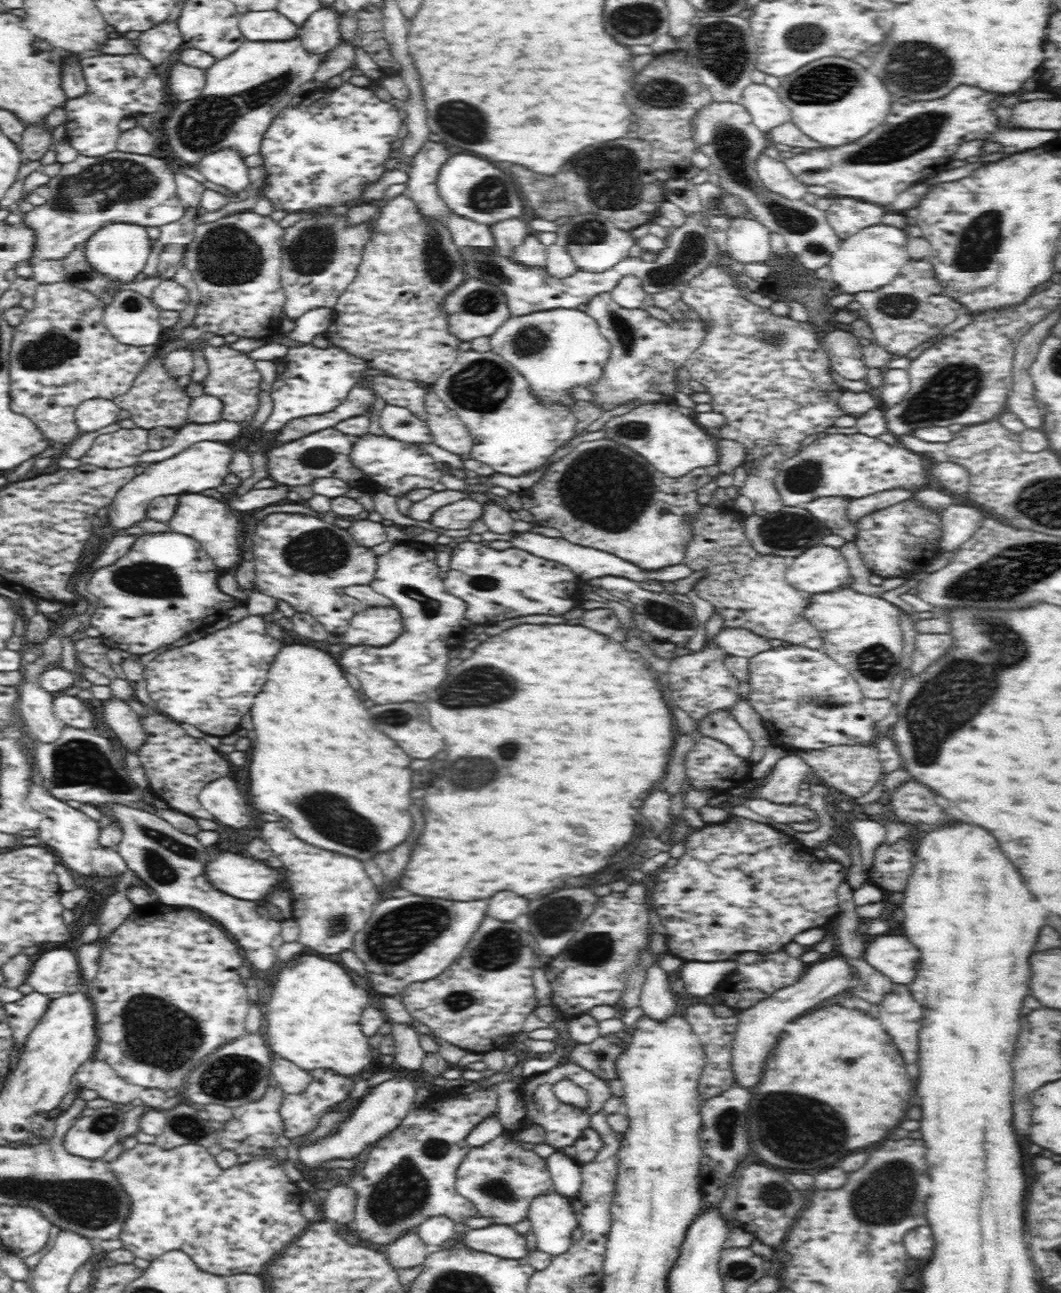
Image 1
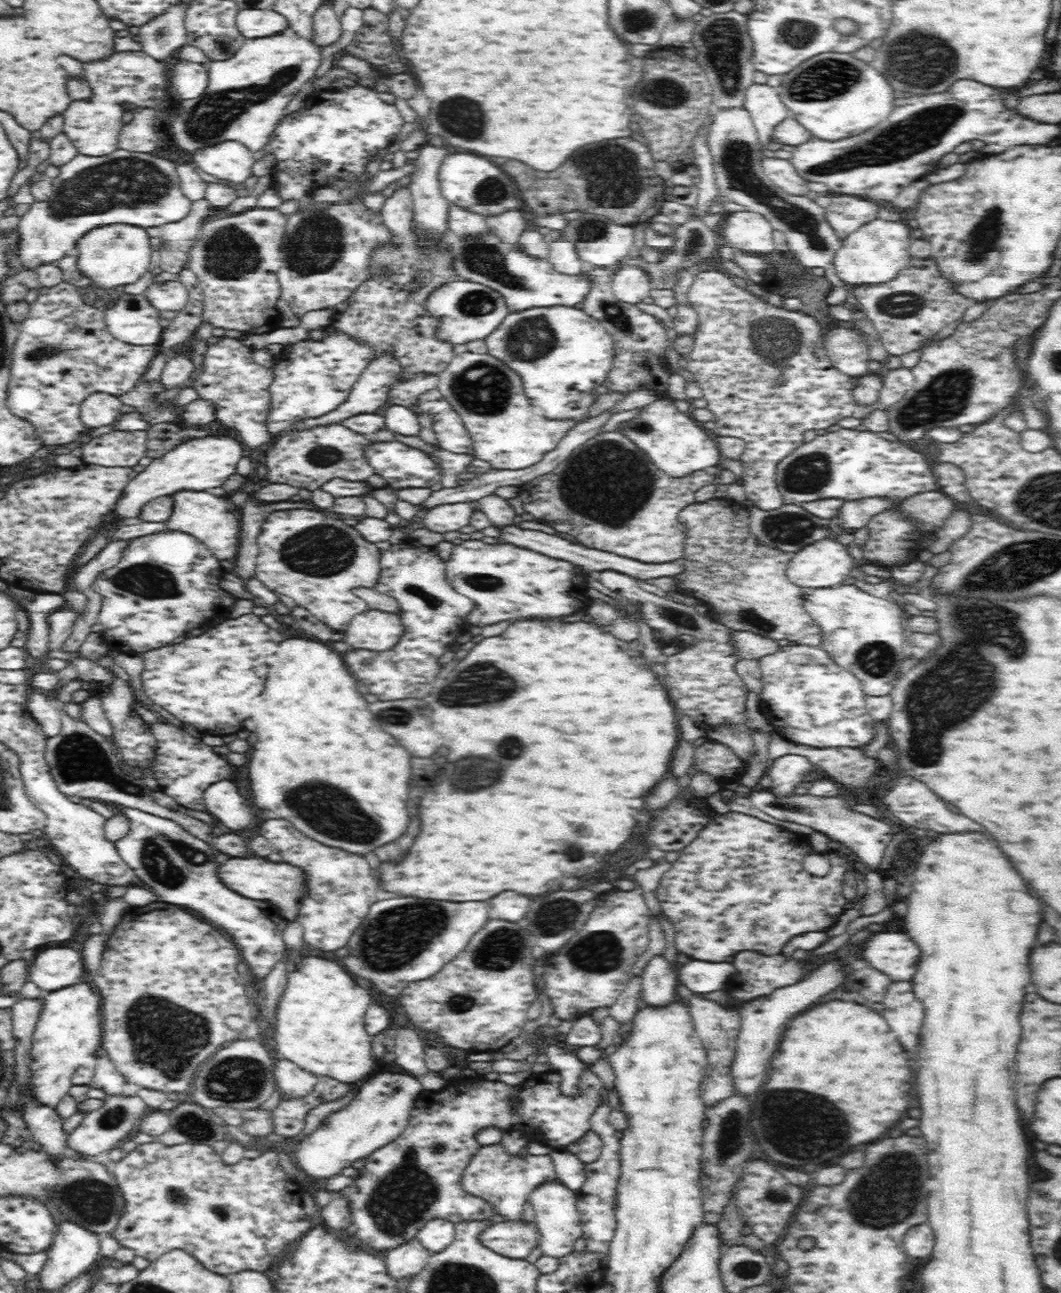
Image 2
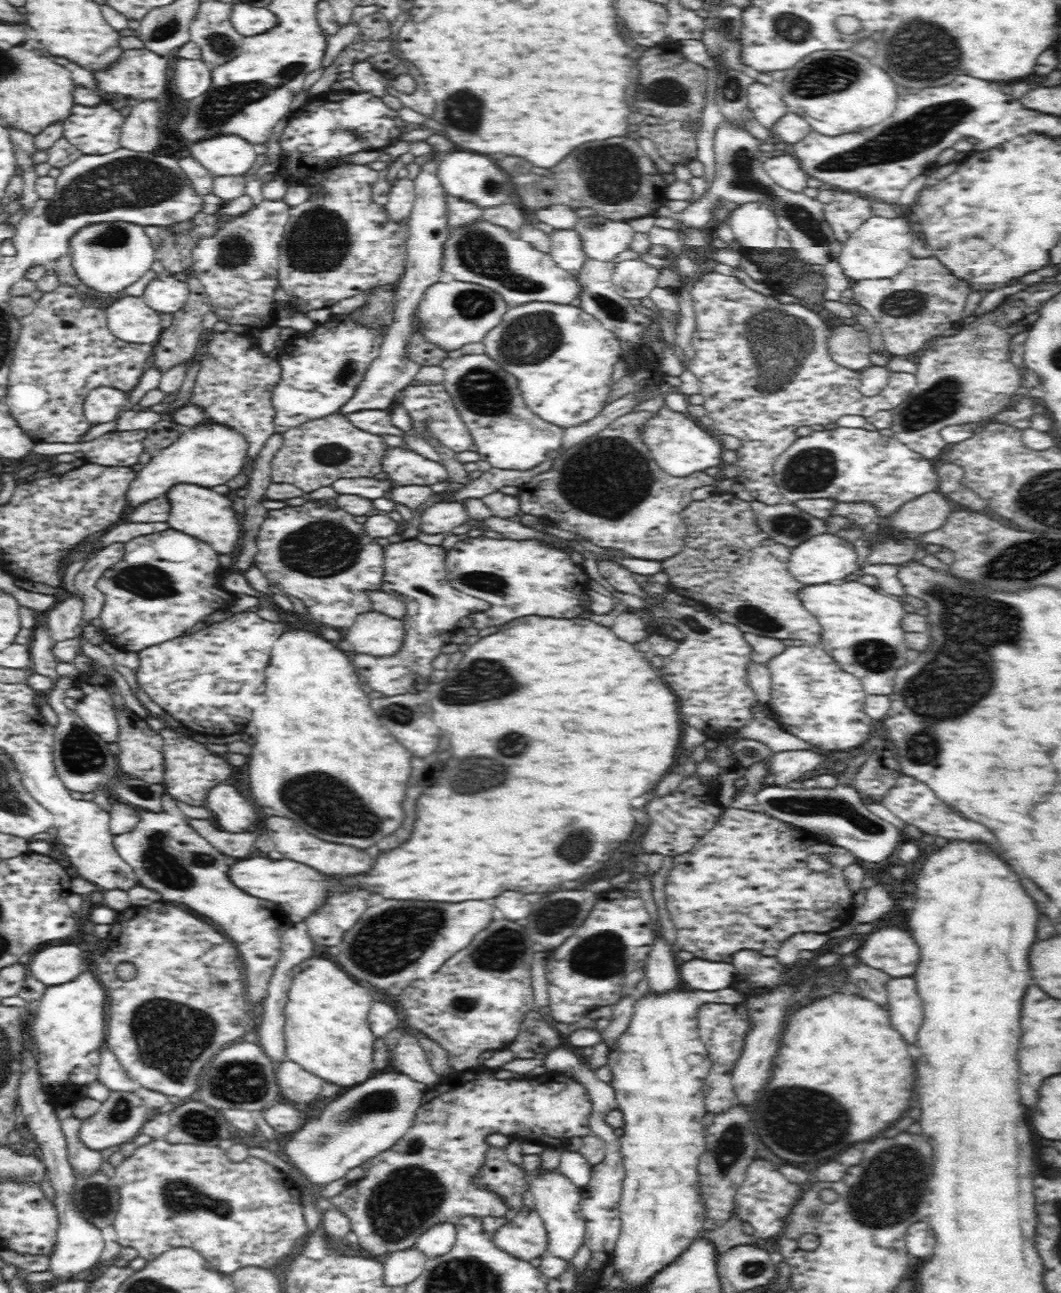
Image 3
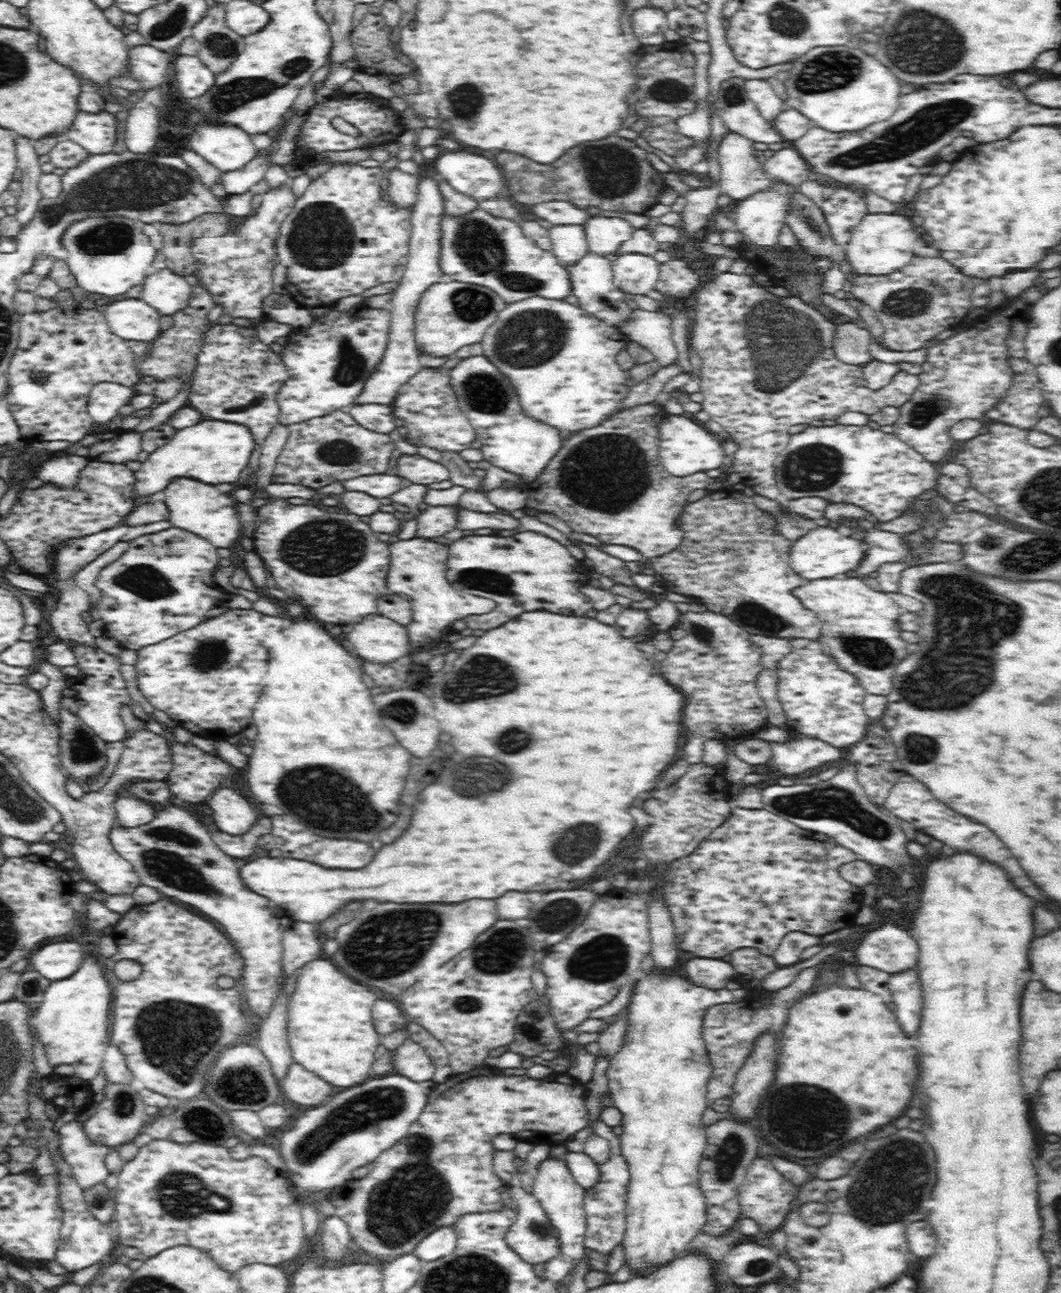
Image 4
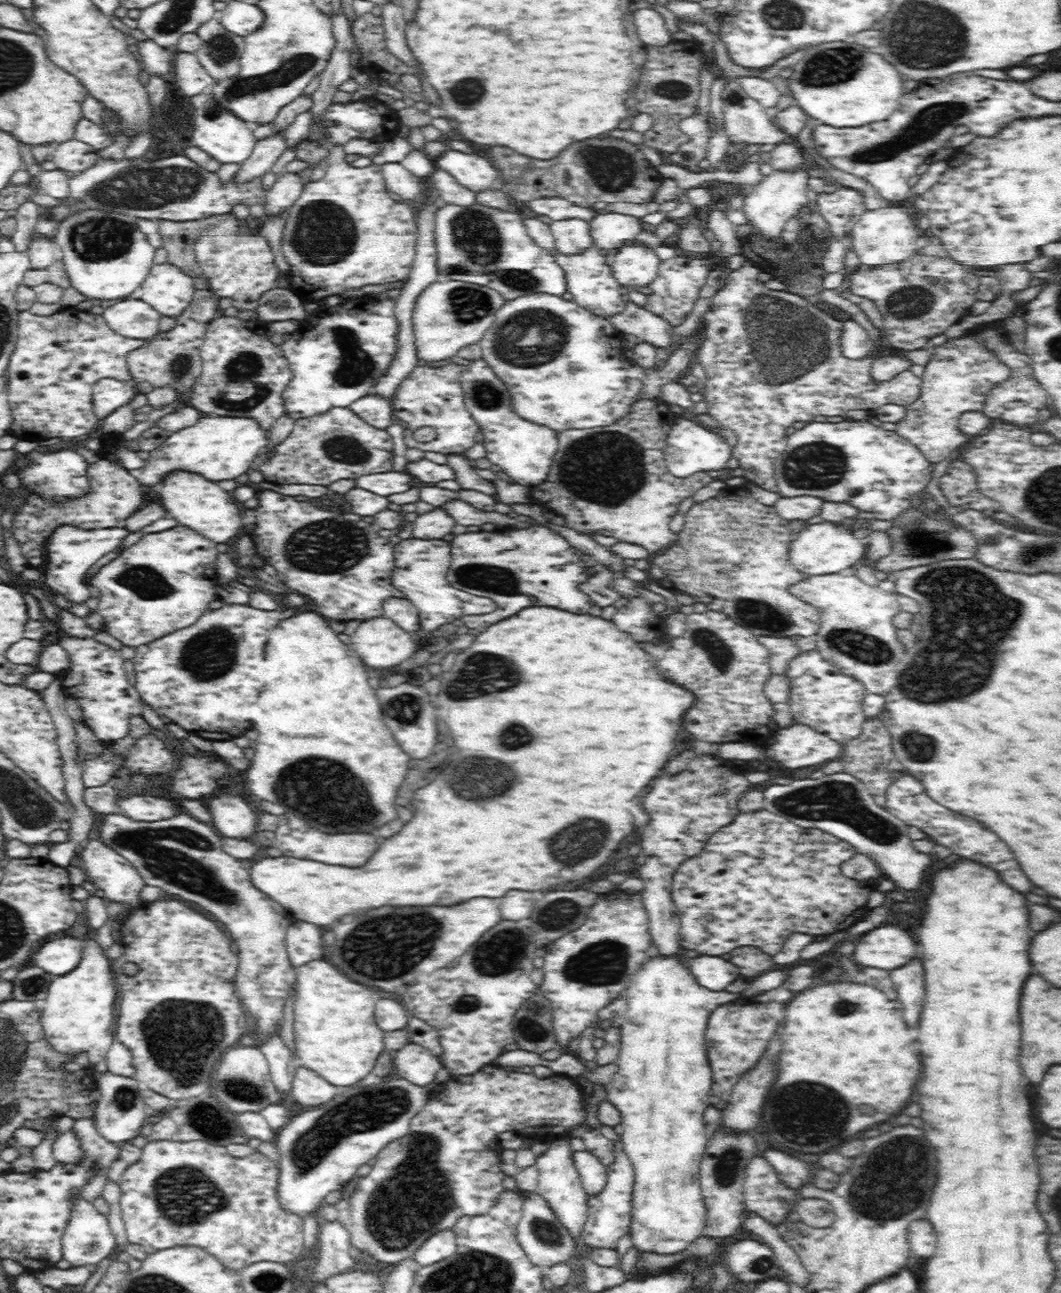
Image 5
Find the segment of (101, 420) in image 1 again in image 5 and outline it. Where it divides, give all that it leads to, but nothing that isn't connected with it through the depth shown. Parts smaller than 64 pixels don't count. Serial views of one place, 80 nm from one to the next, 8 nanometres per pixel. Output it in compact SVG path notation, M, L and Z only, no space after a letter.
M100 378L93 386L93 407L96 416L106 418L110 412L128 404L137 394L132 384L115 378Z

